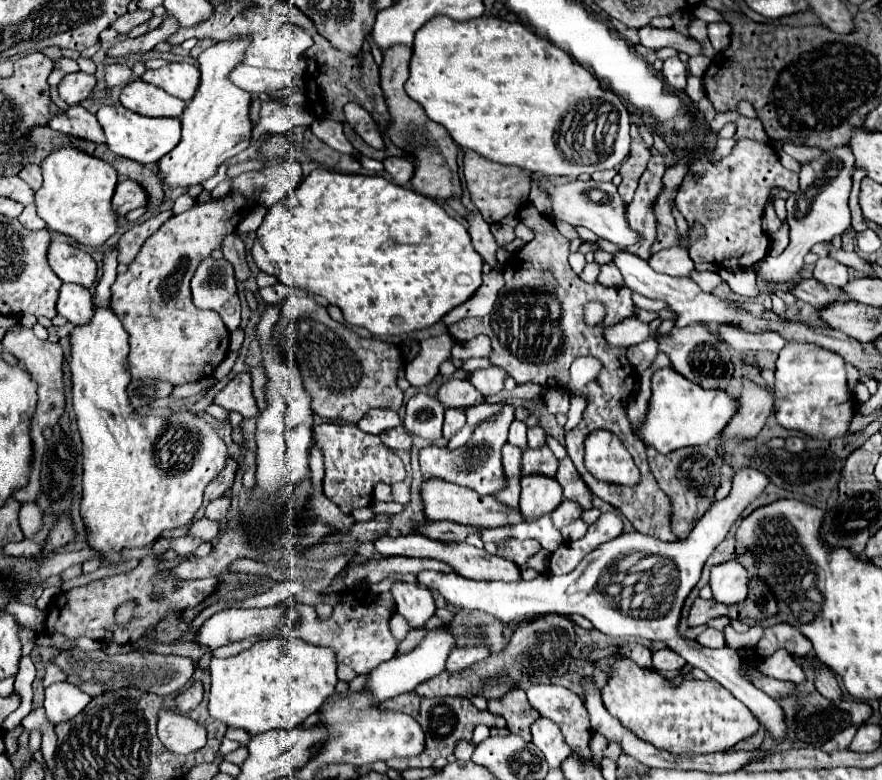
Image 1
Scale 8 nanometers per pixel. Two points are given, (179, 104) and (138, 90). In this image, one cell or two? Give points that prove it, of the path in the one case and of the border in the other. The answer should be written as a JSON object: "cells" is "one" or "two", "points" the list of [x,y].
{"cells":"one","points":[[156,106]]}

